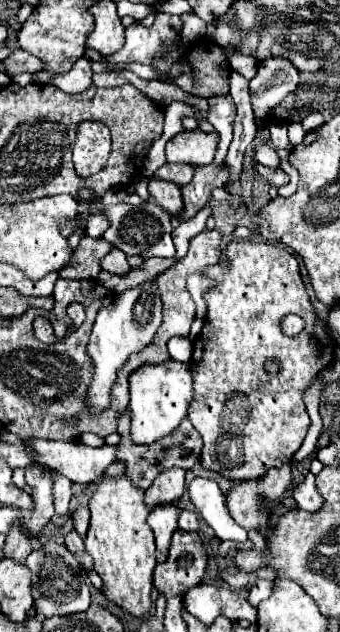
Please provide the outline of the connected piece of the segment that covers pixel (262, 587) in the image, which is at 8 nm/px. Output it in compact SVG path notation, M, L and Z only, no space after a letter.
M265 579L258 580L251 588L248 601L257 607L260 601L269 598L273 590L273 582Z

